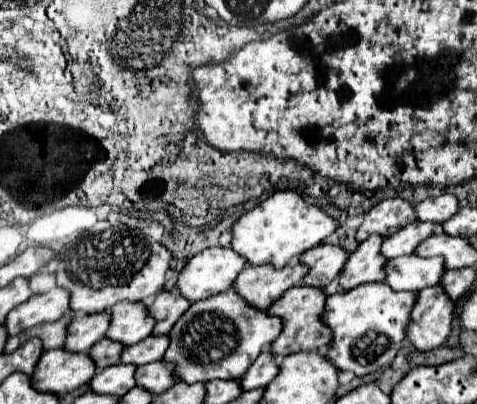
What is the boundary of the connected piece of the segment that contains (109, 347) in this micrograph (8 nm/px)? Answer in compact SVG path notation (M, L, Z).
M102 338L100 342L96 342L96 346L92 346L90 356L96 362L98 370L104 370L106 366L112 366L112 364L120 362L122 350L124 350L124 344L112 342L110 338Z

